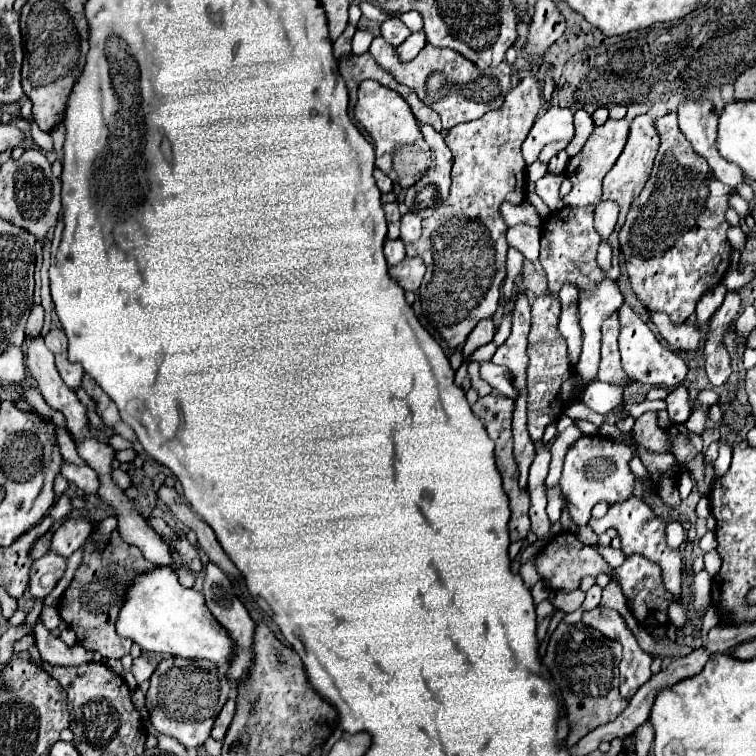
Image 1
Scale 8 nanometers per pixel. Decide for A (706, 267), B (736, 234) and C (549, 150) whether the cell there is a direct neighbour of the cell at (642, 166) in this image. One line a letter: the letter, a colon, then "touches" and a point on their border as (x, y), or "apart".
A: touches (643, 186)
B: apart
C: apart

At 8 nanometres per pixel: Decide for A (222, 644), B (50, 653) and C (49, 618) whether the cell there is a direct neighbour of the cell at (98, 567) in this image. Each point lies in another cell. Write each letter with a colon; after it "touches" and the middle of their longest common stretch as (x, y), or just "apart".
A: touches (123, 604)
B: touches (84, 647)
C: touches (58, 613)

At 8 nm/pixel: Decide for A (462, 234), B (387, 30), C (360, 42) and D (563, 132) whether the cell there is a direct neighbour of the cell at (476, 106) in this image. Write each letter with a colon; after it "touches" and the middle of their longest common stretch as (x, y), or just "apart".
A: touches (484, 113)
B: touches (386, 41)
C: touches (370, 43)
D: apart

